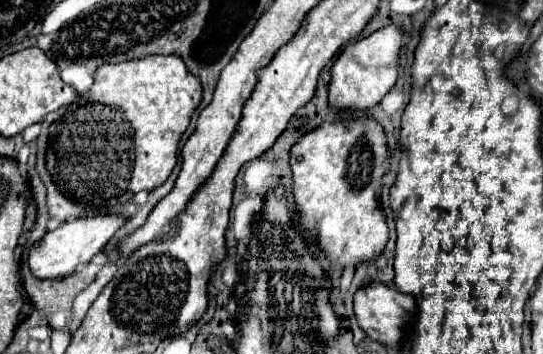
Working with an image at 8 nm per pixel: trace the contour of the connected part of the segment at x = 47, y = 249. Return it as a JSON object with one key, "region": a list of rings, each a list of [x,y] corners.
{"region":[[[106,214],[106,216],[92,216],[92,218],[78,218],[78,220],[70,220],[64,222],[60,228],[46,232],[46,236],[34,244],[32,252],[30,252],[30,270],[34,276],[38,278],[58,278],[64,276],[72,270],[76,270],[76,266],[80,264],[88,264],[92,260],[94,254],[98,254],[116,234],[116,230],[120,230],[124,226],[126,218],[118,216],[118,214]]]}

